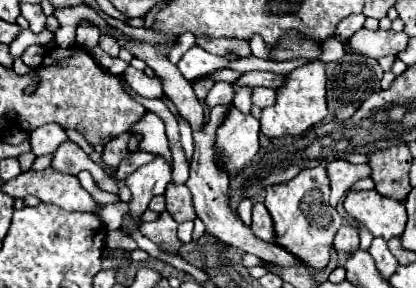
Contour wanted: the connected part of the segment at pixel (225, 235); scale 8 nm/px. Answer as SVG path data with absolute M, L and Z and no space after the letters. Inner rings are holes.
M232 103L212 107L210 109L210 119L204 125L204 129L194 131L194 155L192 155L192 161L190 161L190 177L188 177L186 185L188 185L188 189L194 195L196 215L198 215L198 219L202 219L202 223L206 225L206 231L210 235L218 237L220 241L224 241L228 245L234 245L234 247L238 247L238 249L242 249L246 253L258 255L266 263L274 263L274 265L282 265L282 267L302 267L304 263L298 257L294 257L288 249L282 249L280 245L266 243L266 241L258 239L252 233L252 229L248 225L244 225L244 221L230 207L230 201L228 201L228 175L226 173L220 173L218 167L214 165L216 131L222 125L222 121L224 121L224 117L226 117L226 113L228 113L230 107L232 107Z

